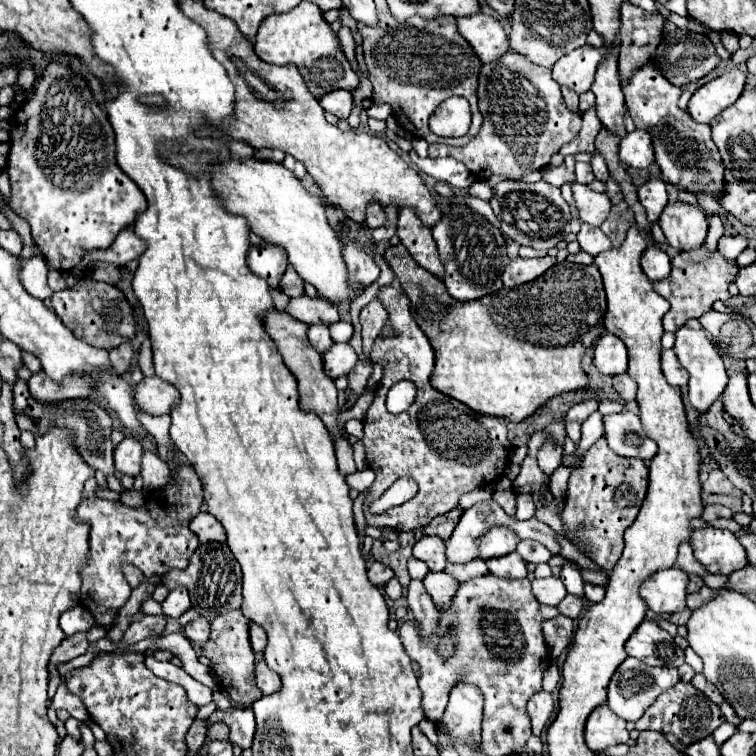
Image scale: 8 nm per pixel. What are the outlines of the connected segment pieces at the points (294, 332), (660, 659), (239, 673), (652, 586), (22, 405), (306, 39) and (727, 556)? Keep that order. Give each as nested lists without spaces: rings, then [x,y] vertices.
[[[270,310],[268,314],[264,314],[264,326],[266,326],[266,332],[270,334],[270,338],[276,342],[276,346],[278,346],[282,358],[284,358],[284,364],[294,372],[294,376],[298,380],[300,408],[304,412],[318,414],[320,420],[324,422],[326,430],[330,432],[332,440],[336,442],[338,438],[342,438],[346,434],[344,428],[338,426],[338,416],[340,416],[340,406],[338,406],[338,400],[336,400],[338,390],[336,390],[334,380],[324,370],[322,356],[308,342],[308,336],[306,336],[308,326],[304,322],[292,320],[292,316],[288,316],[286,312],[276,312],[276,310]]]
[[[644,620],[638,630],[626,642],[628,656],[642,660],[648,666],[672,666],[684,664],[684,650],[674,638],[652,620]]]
[[[240,608],[230,610],[226,614],[220,614],[212,620],[212,632],[210,632],[210,644],[202,648],[202,654],[210,660],[210,670],[220,678],[220,684],[224,692],[230,696],[232,702],[238,702],[242,706],[252,706],[258,698],[262,698],[262,692],[258,690],[254,682],[254,652],[250,648],[250,620],[242,614]]]
[[[676,566],[654,572],[642,584],[642,598],[658,616],[670,616],[686,608],[688,574]]]
[[[18,380],[14,384],[14,412],[16,414],[24,412],[32,420],[38,420],[38,428],[46,428],[48,424],[60,424],[62,428],[72,428],[76,432],[76,448],[78,448],[80,456],[84,456],[84,460],[92,468],[104,472],[106,476],[114,474],[114,448],[112,448],[112,442],[110,442],[112,418],[92,398],[86,398],[86,400],[68,400],[68,404],[60,404],[60,408],[40,408],[32,400],[32,396],[28,392],[28,384],[22,382],[22,380]]]
[[[300,2],[292,12],[284,16],[268,16],[260,24],[260,32],[254,38],[256,54],[270,64],[296,64],[308,90],[320,98],[332,90],[354,90],[358,88],[358,76],[352,72],[344,52],[338,48],[338,36],[332,26],[324,20],[324,12],[312,2]]]
[[[712,526],[704,530],[694,530],[690,546],[694,550],[694,558],[710,574],[728,576],[748,564],[742,544],[730,530],[720,530]]]

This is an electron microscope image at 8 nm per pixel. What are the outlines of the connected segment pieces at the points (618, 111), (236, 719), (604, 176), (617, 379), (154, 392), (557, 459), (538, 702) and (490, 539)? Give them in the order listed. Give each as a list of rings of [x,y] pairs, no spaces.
[[[612,44],[606,48],[590,90],[596,96],[596,110],[602,124],[622,138],[626,130],[622,122],[624,94],[622,94],[620,78],[618,78],[618,44]]]
[[[232,708],[232,712],[220,712],[216,710],[210,718],[210,724],[224,722],[230,728],[230,742],[240,746],[242,750],[252,746],[254,734],[256,734],[256,718],[252,708]]]
[[[594,154],[594,158],[592,158],[590,164],[592,164],[592,170],[594,170],[596,180],[606,182],[608,180],[608,168],[606,168],[606,162],[602,160],[602,156],[600,154]]]
[[[618,374],[614,376],[614,390],[624,398],[626,402],[636,398],[636,382],[628,374]]]
[[[150,376],[136,386],[136,400],[144,408],[144,412],[152,416],[162,416],[172,412],[172,408],[180,400],[180,392],[166,380]]]
[[[546,442],[538,450],[538,466],[546,476],[552,476],[552,472],[562,464],[562,446],[554,442]]]
[[[538,692],[536,696],[532,696],[532,700],[528,702],[528,716],[532,720],[532,734],[534,736],[542,734],[542,730],[546,728],[554,710],[555,701],[551,693]]]
[[[492,528],[486,536],[480,538],[478,544],[478,558],[480,560],[490,560],[498,556],[506,556],[516,550],[520,538],[508,530],[508,528]]]

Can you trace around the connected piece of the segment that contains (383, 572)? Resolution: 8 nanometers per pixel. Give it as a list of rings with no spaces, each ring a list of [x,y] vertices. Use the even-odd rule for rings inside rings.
[[[374,562],[370,568],[368,568],[368,580],[374,584],[374,586],[378,586],[378,588],[382,588],[388,580],[392,580],[394,578],[394,572],[388,568],[388,566],[384,566],[384,564],[380,564],[380,562]]]

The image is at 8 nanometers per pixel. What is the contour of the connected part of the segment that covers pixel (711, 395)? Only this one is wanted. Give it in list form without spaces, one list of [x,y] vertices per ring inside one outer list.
[[[684,326],[676,332],[674,352],[676,352],[680,364],[690,374],[690,382],[688,382],[688,400],[690,400],[690,404],[700,412],[708,410],[710,404],[720,396],[720,392],[728,384],[728,374],[724,370],[724,362],[722,362],[718,350],[714,348],[714,344],[710,342],[710,338],[704,330],[690,330],[688,326]]]

